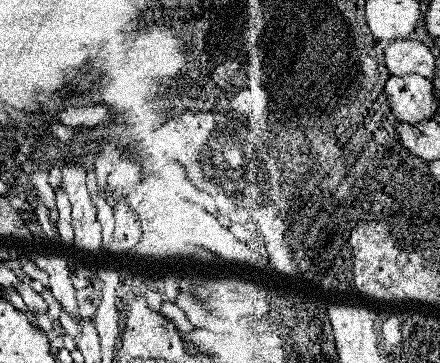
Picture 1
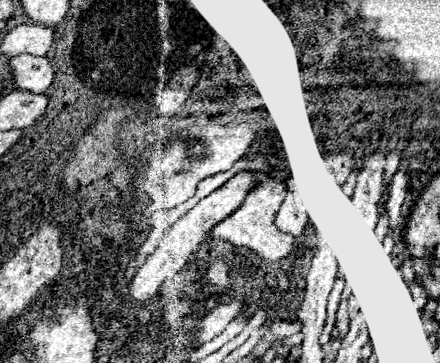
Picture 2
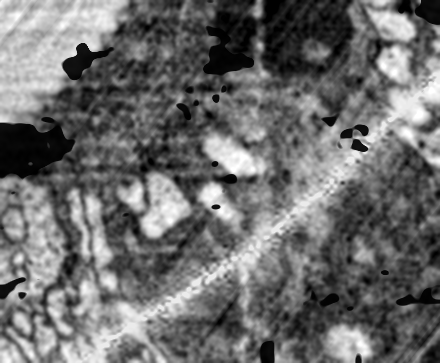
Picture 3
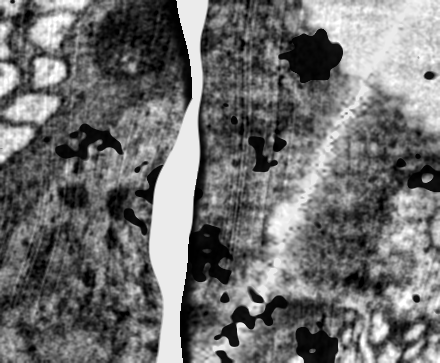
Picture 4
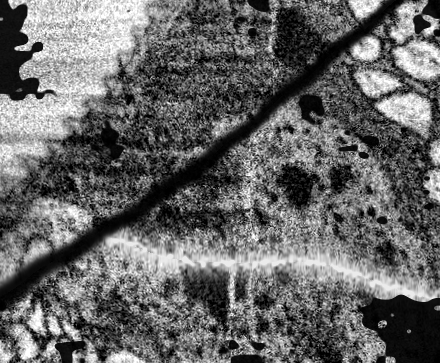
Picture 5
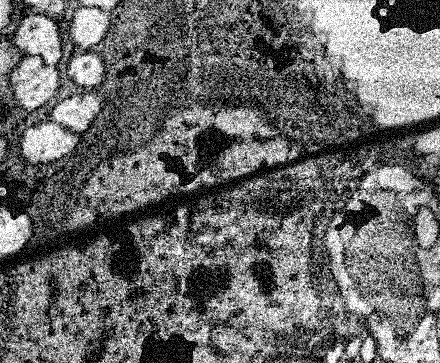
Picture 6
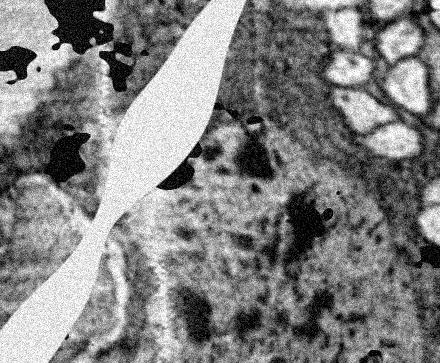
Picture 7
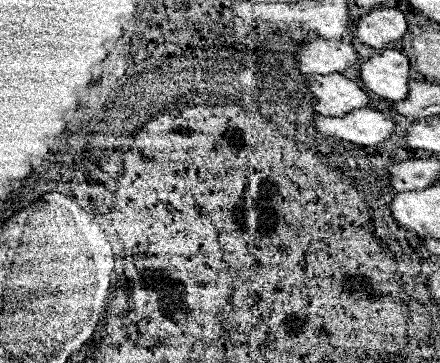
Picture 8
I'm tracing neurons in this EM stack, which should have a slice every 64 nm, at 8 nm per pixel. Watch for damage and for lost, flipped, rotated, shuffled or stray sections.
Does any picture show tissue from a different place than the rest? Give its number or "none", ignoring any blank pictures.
none

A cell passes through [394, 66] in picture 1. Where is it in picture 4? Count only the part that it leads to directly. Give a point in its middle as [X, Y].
[48, 33]

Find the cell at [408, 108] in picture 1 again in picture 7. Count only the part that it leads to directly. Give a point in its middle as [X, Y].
[349, 70]

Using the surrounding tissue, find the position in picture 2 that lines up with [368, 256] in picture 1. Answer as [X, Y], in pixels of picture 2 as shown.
[46, 242]

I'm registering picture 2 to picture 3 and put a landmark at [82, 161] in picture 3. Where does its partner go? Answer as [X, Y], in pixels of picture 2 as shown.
[379, 156]

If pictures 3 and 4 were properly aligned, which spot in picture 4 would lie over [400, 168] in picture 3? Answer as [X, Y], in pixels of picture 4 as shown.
[22, 169]

